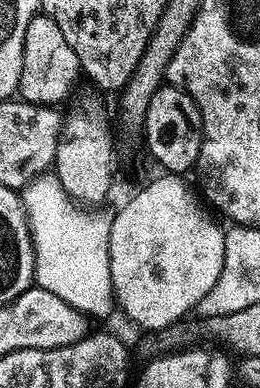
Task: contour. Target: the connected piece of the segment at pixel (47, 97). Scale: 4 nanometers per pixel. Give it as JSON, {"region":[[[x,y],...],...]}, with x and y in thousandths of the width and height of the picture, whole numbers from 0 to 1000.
{"region":[[[131,41],[108,59],[108,80],[92,80],[92,142],[69,206],[81,258],[119,260],[131,271],[219,273],[219,260],[258,258],[277,235],[269,224],[304,193],[300,144],[277,121],[262,121],[262,101],[246,101],[231,70],[215,70],[196,44]]]}

